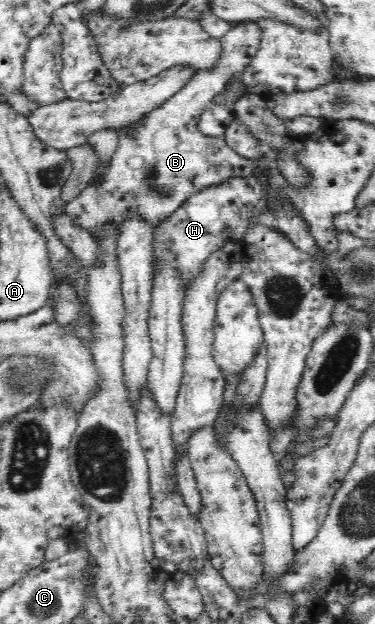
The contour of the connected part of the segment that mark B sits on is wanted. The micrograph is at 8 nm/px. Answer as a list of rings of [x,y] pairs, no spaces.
[[[254,21],[236,23],[228,31],[220,38],[222,53],[212,68],[197,70],[182,87],[182,90],[171,96],[162,106],[151,110],[145,119],[133,128],[133,131],[126,133],[126,129],[118,130],[119,145],[106,174],[103,176],[102,184],[98,188],[97,186],[88,186],[64,208],[65,213],[78,226],[91,233],[106,222],[113,222],[119,228],[122,224],[122,218],[130,210],[137,210],[137,213],[145,218],[150,226],[154,227],[158,224],[158,220],[167,219],[180,208],[182,202],[188,200],[192,194],[198,193],[202,188],[224,183],[234,176],[249,178],[252,174],[250,159],[242,158],[242,155],[232,150],[224,137],[206,136],[198,126],[202,113],[214,102],[214,96],[223,91],[228,80],[240,76],[259,50],[262,31]]]

